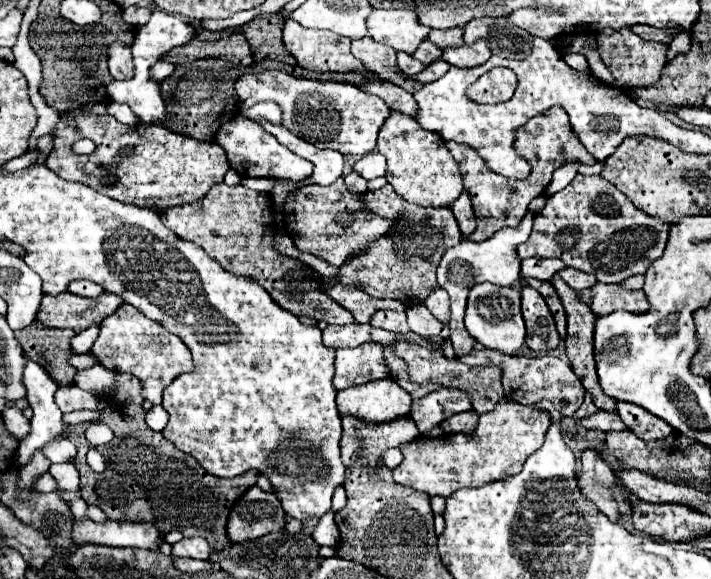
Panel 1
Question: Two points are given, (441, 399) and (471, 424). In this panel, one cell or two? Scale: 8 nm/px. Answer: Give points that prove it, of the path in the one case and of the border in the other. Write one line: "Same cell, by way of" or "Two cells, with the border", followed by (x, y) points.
Two cells, with the border (440, 425), (445, 420), (447, 420), (447, 418), (450, 418), (451, 416), (458, 414), (459, 412), (466, 412), (467, 410), (472, 409)

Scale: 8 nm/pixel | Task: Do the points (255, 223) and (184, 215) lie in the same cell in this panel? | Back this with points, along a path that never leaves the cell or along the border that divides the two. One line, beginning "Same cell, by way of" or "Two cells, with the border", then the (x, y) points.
Same cell, by way of (219, 214)

